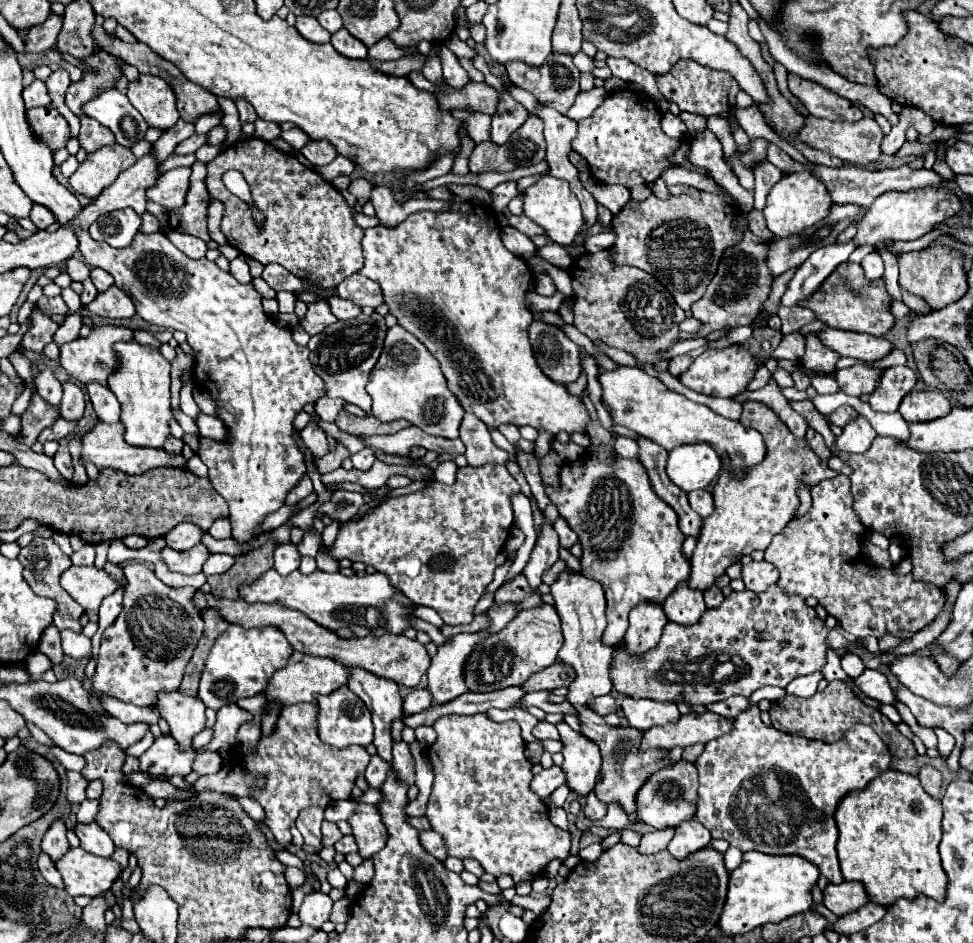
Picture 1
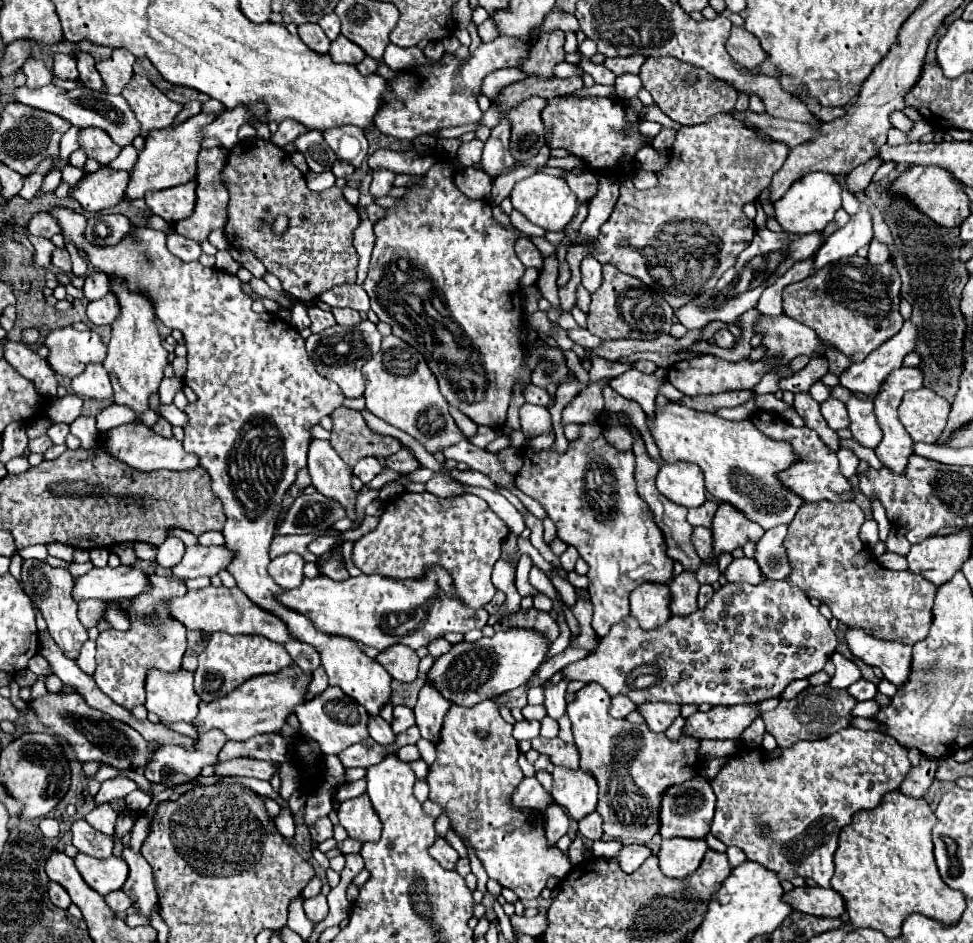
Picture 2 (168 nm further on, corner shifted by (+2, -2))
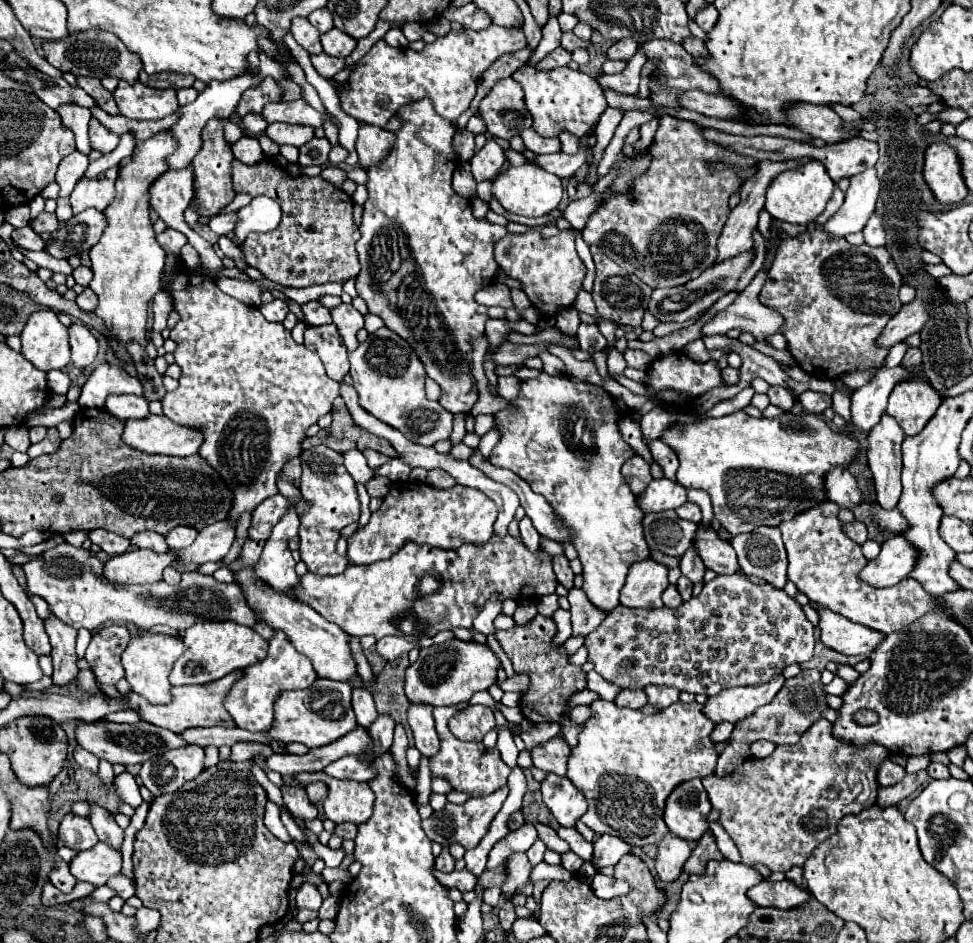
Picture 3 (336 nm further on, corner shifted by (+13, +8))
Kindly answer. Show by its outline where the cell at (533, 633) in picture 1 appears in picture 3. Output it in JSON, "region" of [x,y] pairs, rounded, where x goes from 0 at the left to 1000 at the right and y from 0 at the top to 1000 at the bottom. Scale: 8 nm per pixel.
{"region":[[[468,677],[464,681],[433,687],[429,702],[418,708],[416,738],[424,747],[441,747],[445,751],[480,744],[488,734],[501,732],[505,725],[509,725],[513,704],[515,702],[503,689],[503,685],[492,681],[476,681]]]}

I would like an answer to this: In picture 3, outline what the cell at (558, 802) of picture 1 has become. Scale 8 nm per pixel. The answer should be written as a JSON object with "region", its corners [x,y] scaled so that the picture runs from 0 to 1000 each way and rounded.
{"region":[[[552,891],[544,901],[542,901],[542,910],[544,914],[550,918],[554,914],[558,914],[558,906],[560,906],[560,895],[556,891]]]}

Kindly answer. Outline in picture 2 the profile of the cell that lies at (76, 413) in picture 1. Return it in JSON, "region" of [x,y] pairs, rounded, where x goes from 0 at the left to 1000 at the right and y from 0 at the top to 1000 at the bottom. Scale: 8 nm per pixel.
{"region":[[[66,448],[53,450],[53,452],[49,454],[49,462],[53,464],[53,469],[55,469],[55,471],[64,471],[64,469],[68,467],[70,458],[72,458],[72,452],[70,452],[70,450],[66,450]]]}

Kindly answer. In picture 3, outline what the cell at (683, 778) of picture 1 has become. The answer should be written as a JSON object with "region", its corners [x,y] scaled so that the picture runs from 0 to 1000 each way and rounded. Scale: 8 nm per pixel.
{"region":[[[706,827],[686,846],[683,874],[694,887],[714,893],[729,880],[729,861],[731,850],[720,827]]]}

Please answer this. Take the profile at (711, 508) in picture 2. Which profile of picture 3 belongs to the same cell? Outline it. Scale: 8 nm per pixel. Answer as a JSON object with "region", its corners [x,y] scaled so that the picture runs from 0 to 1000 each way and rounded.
{"region":[[[710,532],[698,537],[698,541],[694,541],[694,545],[696,545],[698,549],[708,551],[708,554],[714,554],[714,556],[720,554],[720,541],[718,541],[716,534],[710,534]]]}

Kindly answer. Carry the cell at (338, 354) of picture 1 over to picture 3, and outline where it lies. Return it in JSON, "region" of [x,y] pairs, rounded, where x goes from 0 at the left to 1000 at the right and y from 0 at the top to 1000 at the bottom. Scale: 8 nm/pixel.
{"region":[[[344,344],[318,346],[313,350],[313,367],[320,373],[328,375],[338,401],[350,405],[353,399],[359,394],[357,369],[355,369],[353,358],[348,356]]]}

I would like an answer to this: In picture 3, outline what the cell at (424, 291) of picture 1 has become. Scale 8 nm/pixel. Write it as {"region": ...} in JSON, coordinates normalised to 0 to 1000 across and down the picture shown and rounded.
{"region":[[[435,104],[431,108],[422,108],[422,110],[414,112],[410,117],[408,125],[412,127],[412,136],[406,140],[406,155],[402,157],[402,163],[398,163],[398,168],[390,176],[377,178],[377,187],[379,189],[377,189],[377,195],[375,197],[379,201],[379,210],[373,216],[373,235],[369,240],[371,255],[367,257],[367,269],[369,269],[369,278],[371,278],[371,291],[367,293],[367,310],[377,320],[379,331],[392,335],[394,341],[396,341],[396,346],[400,350],[408,352],[412,358],[416,358],[424,367],[424,371],[429,373],[429,378],[437,386],[439,399],[445,401],[453,409],[451,428],[459,437],[464,437],[464,439],[482,437],[486,433],[486,428],[490,426],[490,409],[488,409],[488,403],[484,399],[484,365],[482,365],[482,358],[496,356],[498,341],[503,339],[501,324],[492,324],[486,318],[486,312],[507,299],[507,291],[513,284],[511,278],[509,278],[509,274],[507,274],[507,261],[509,261],[509,257],[513,252],[519,250],[521,244],[519,244],[519,240],[503,238],[501,233],[488,233],[486,231],[486,225],[484,225],[484,214],[478,212],[478,210],[474,210],[472,206],[468,206],[466,199],[464,199],[464,187],[466,187],[466,180],[470,176],[470,165],[468,165],[468,159],[466,159],[466,144],[470,140],[468,131],[461,129],[461,127],[457,127],[457,125],[451,125],[451,121],[447,121],[447,115],[443,112],[443,106],[441,104]]]}

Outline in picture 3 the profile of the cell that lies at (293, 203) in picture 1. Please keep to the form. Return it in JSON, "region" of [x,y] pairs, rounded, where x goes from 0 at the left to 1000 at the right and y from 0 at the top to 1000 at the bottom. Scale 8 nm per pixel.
{"region":[[[239,170],[239,199],[242,204],[256,204],[258,208],[272,206],[287,214],[291,229],[289,238],[274,247],[257,247],[247,264],[252,278],[264,284],[272,295],[293,305],[316,305],[322,301],[365,297],[371,282],[365,267],[369,242],[363,238],[363,212],[330,187],[293,187],[293,180],[276,170],[252,176]]]}

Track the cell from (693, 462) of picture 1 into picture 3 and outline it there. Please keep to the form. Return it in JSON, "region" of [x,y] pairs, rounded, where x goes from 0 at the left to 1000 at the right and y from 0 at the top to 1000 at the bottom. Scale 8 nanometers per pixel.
{"region":[[[686,507],[669,509],[661,524],[655,526],[655,534],[661,545],[694,541],[706,532],[704,517],[698,511],[690,511]]]}

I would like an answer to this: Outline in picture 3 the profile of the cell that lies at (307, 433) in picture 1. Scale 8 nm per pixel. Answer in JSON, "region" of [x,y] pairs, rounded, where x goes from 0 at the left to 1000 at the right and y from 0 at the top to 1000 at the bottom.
{"region":[[[324,473],[322,477],[309,479],[309,524],[313,532],[318,532],[318,539],[307,545],[309,558],[307,558],[307,587],[309,594],[316,598],[316,602],[328,611],[344,611],[353,609],[353,602],[359,600],[359,594],[355,590],[346,587],[346,573],[350,568],[350,562],[357,556],[363,556],[369,551],[369,526],[365,509],[357,503],[353,494],[353,484],[348,479],[342,479],[336,473]]]}

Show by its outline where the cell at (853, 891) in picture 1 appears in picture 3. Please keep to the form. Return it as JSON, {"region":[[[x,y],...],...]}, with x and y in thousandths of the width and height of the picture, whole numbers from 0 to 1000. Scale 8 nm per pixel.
{"region":[[[784,933],[772,944],[768,944],[768,950],[776,957],[776,961],[797,961],[801,965],[813,963],[813,961],[823,961],[834,952],[831,944],[819,942],[815,935],[790,935]]]}

